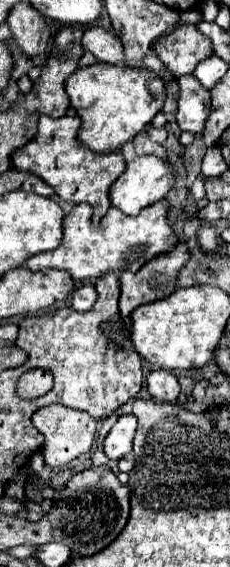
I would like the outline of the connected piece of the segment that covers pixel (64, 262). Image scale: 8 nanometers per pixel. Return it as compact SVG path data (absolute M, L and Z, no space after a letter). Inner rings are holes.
M165 198L161 202L155 202L153 206L147 206L137 216L127 216L111 206L103 216L101 224L95 226L91 222L93 208L89 204L77 204L63 218L63 242L59 244L59 248L35 254L33 258L29 258L29 262L25 262L25 266L29 270L45 270L45 268L67 270L75 280L97 278L105 272L115 270L137 272L143 264L157 258L159 254L171 252L179 244L179 238L167 220L169 210L171 202Z

